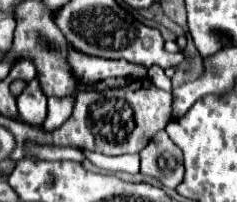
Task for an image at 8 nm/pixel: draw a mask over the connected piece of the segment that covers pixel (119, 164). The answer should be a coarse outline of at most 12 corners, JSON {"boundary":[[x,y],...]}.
{"boundary":[[95,152],[85,156],[97,168],[137,174],[139,156],[109,158]]}

